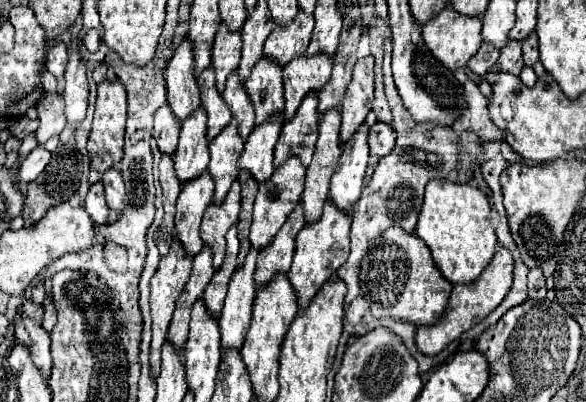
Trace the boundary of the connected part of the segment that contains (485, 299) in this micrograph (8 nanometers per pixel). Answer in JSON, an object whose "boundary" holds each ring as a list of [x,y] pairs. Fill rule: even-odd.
{"boundary":[[[498,246],[494,258],[484,268],[482,276],[478,276],[478,280],[474,280],[472,284],[456,284],[452,288],[452,294],[450,294],[450,300],[448,300],[448,308],[446,308],[442,320],[438,320],[432,326],[418,326],[416,328],[416,348],[418,348],[418,352],[424,354],[424,356],[440,354],[460,334],[464,334],[466,330],[470,330],[474,324],[482,322],[494,308],[498,308],[500,300],[510,290],[512,268],[514,268],[514,262],[512,262],[510,252],[506,248],[502,248],[502,246]]]}

